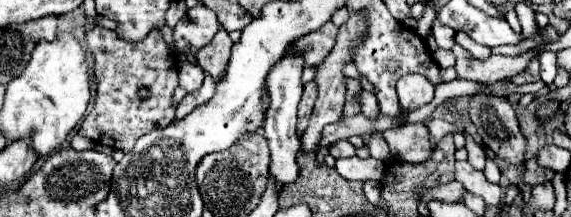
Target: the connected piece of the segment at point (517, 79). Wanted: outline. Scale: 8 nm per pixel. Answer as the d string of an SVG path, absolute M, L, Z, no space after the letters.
M535 57L531 60L524 72L514 76L511 81L513 84L521 86L521 84L527 84L527 82L537 82L537 80L541 80L539 74L540 63L538 57Z

